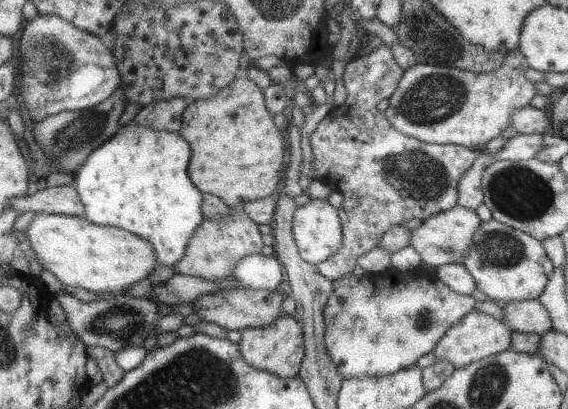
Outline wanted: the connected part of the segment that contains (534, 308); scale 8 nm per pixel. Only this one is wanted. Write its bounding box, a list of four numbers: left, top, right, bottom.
[502,298,552,335]

